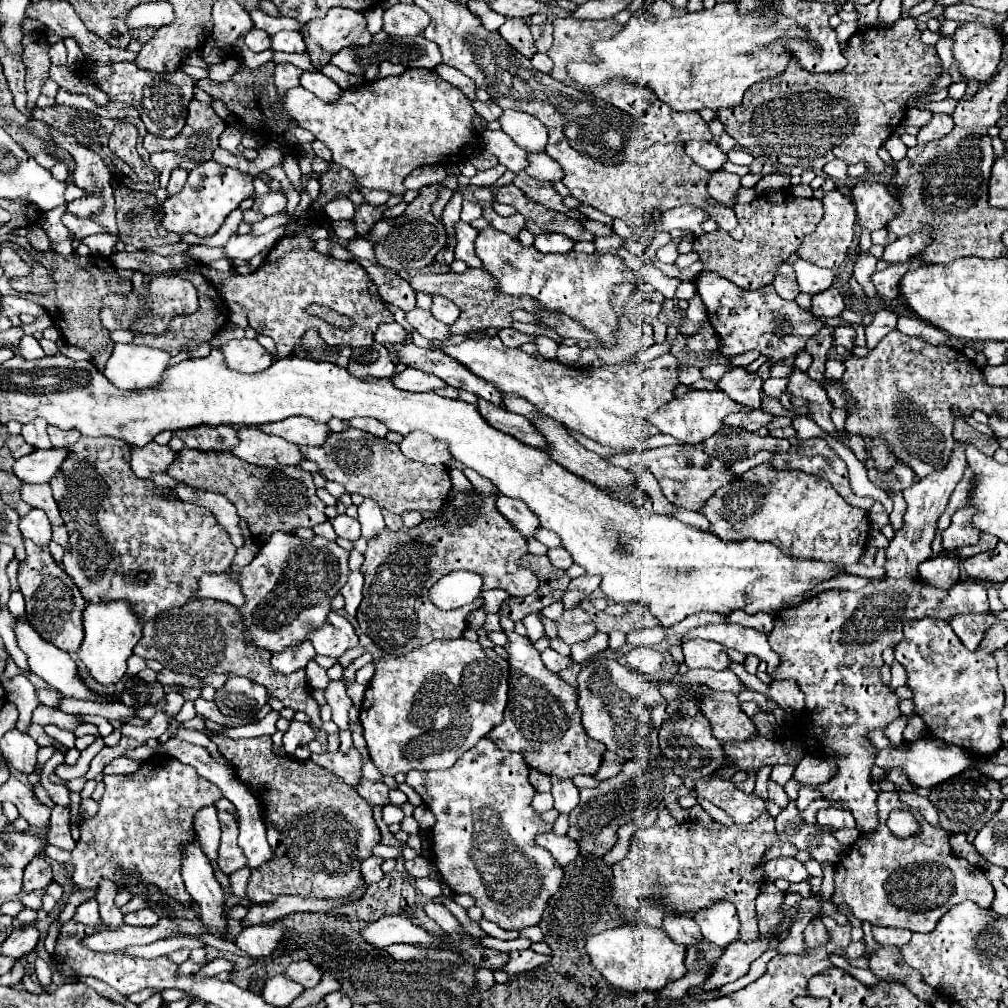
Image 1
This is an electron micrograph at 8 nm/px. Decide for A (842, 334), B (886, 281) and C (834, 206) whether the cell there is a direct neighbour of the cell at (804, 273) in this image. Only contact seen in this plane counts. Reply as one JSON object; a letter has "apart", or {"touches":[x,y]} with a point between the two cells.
{"A":"apart","B":"apart","C":{"touches":[816,263]}}

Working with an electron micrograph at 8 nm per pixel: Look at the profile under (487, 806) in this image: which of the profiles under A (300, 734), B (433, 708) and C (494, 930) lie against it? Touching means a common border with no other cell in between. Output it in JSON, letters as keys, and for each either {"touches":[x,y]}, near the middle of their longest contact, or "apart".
{"A":"apart","B":{"touches":[452,765]},"C":{"touches":[499,925]}}

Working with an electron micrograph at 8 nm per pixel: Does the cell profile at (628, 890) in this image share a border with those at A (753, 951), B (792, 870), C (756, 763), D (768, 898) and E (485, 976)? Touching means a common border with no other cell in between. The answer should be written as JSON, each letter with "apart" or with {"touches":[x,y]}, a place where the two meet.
{"A":{"touches":[748,940]},"B":{"touches":[772,859]},"C":{"touches":[755,820]},"D":{"touches":[755,909]},"E":"apart"}

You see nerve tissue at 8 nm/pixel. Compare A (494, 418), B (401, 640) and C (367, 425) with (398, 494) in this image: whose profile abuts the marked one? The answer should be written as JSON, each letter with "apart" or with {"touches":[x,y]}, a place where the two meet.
{"A":"apart","B":{"touches":[445,500]},"C":{"touches":[366,431]}}

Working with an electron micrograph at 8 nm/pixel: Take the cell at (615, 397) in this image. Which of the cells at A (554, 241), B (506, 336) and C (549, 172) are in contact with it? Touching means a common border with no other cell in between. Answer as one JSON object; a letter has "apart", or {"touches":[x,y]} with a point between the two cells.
{"A":"apart","B":{"touches":[505,344]},"C":"apart"}

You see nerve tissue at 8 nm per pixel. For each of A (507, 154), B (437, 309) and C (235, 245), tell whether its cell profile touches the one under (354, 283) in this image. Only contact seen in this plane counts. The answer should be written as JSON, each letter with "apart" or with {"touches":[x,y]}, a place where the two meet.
{"A":"apart","B":"apart","C":{"touches":[277,241]}}

